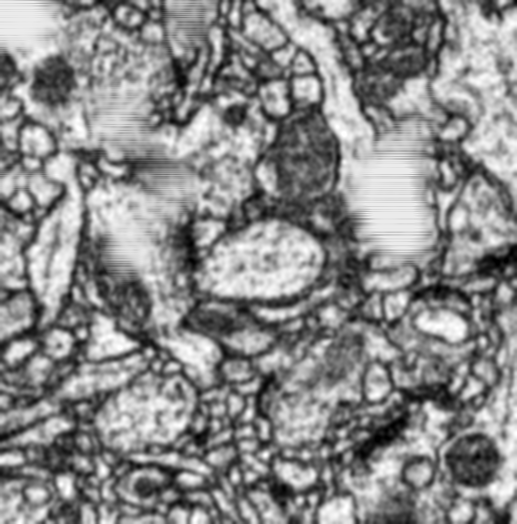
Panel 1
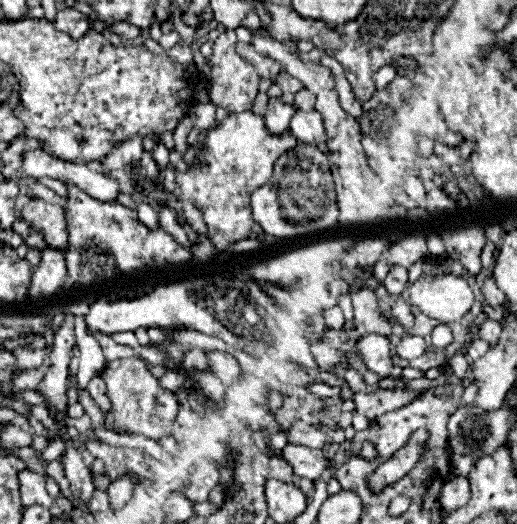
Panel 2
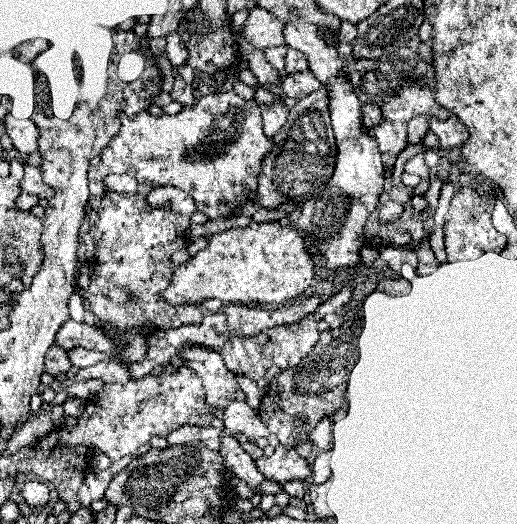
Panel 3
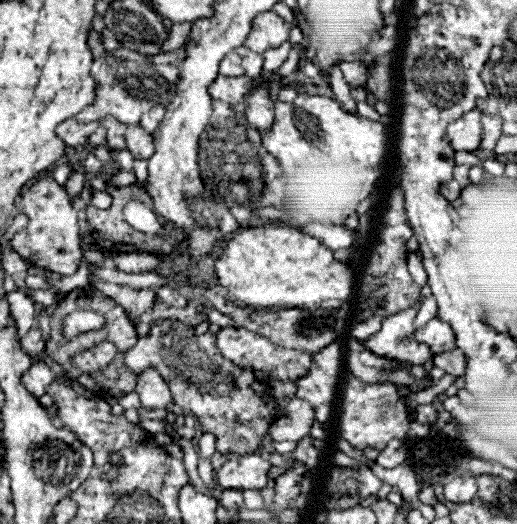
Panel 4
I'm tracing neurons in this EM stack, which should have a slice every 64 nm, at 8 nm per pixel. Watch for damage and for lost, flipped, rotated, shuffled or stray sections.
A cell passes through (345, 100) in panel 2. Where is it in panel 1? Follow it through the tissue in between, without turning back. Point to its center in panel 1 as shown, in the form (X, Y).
(353, 57)

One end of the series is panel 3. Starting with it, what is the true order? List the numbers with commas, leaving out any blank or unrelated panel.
3, 4, 1, 2

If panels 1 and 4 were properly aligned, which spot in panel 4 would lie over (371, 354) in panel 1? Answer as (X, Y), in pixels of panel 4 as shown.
(157, 356)

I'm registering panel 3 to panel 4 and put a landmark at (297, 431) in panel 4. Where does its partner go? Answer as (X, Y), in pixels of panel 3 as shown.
(241, 427)

